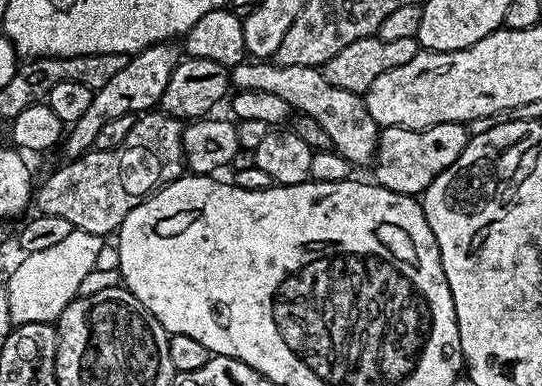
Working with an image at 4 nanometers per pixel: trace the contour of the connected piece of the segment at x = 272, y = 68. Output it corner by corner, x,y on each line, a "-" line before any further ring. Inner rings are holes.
243,61
230,71
230,81
238,89
276,93
276,97
284,97
287,108
320,121
328,137
332,137
334,150
341,153
351,165
358,168
365,163
366,166
373,164
380,128
376,121
372,121
365,98
348,89
336,89
336,85
328,85
319,68
280,65
273,61

